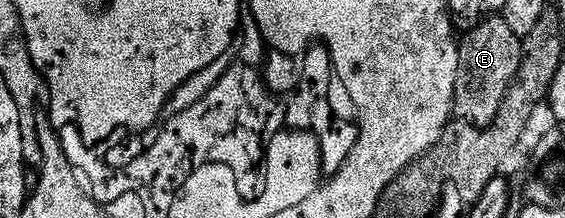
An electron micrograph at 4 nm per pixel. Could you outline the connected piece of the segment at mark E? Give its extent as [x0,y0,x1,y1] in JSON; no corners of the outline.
[452,17,526,127]

